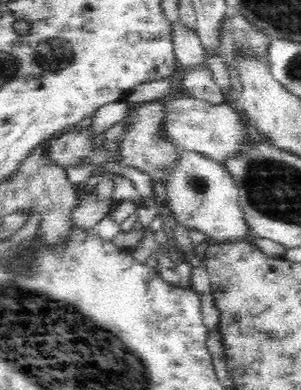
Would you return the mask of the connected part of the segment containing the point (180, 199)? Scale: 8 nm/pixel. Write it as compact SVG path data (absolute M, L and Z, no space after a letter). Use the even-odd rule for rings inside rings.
M184 151L170 169L164 183L166 206L179 225L198 229L219 242L252 239L238 204L238 189L224 164L202 154Z

